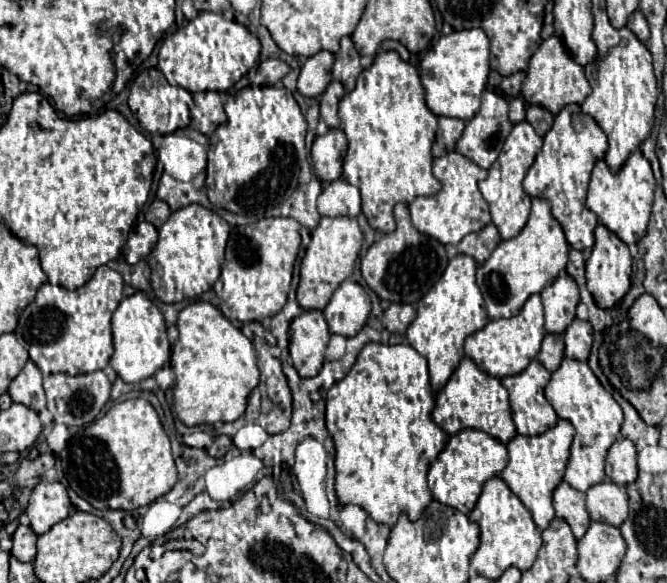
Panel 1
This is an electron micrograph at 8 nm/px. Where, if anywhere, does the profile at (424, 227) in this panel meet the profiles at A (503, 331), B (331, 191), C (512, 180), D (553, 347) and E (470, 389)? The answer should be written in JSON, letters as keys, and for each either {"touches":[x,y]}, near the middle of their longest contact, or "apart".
{"A":"apart","B":"apart","C":{"touches":[483,197]},"D":"apart","E":"apart"}

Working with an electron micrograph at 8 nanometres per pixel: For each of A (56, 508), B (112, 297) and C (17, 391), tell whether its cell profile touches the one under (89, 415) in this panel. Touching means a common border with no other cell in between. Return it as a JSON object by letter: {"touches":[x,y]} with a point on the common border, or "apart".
{"A":"apart","B":{"touches":[72,375]},"C":{"touches":[44,392]}}

